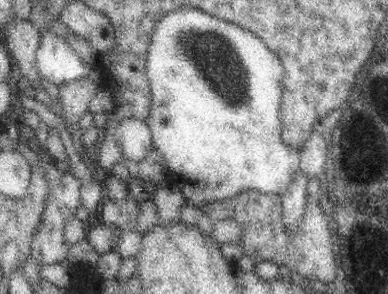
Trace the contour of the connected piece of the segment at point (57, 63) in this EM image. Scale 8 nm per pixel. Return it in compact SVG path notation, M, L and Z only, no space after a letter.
M44 29L35 55L41 77L55 85L58 91L63 85L80 78L97 79L99 73L92 64L85 65L83 56L78 56L64 39L50 34L50 31Z

